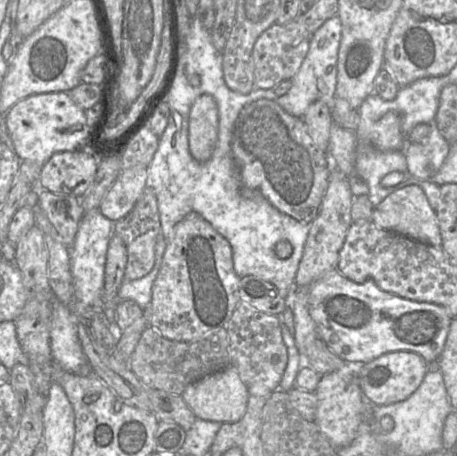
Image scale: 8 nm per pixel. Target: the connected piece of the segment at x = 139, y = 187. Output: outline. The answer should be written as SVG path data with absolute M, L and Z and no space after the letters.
M136 165L121 171L101 201L100 213L112 223L124 218L141 196L146 180L146 166Z

